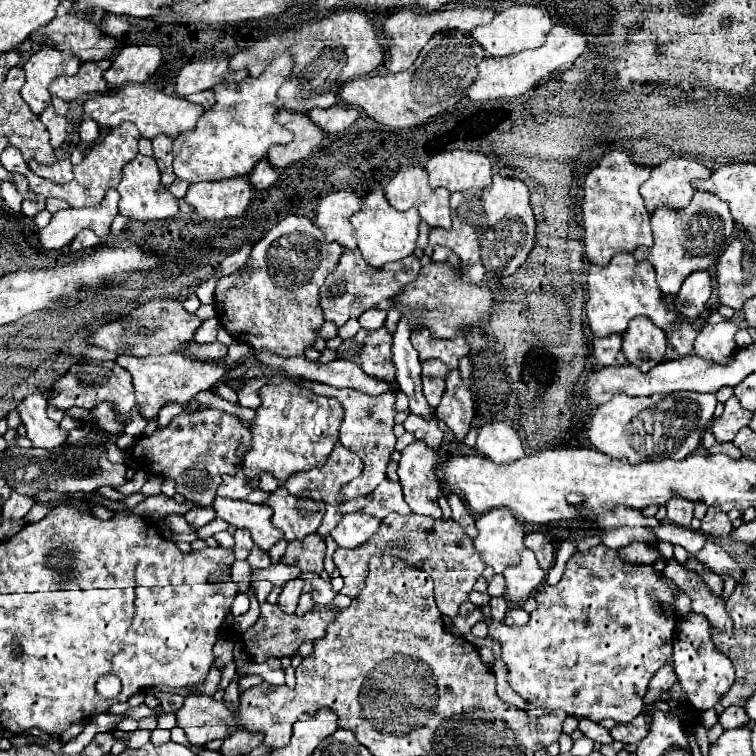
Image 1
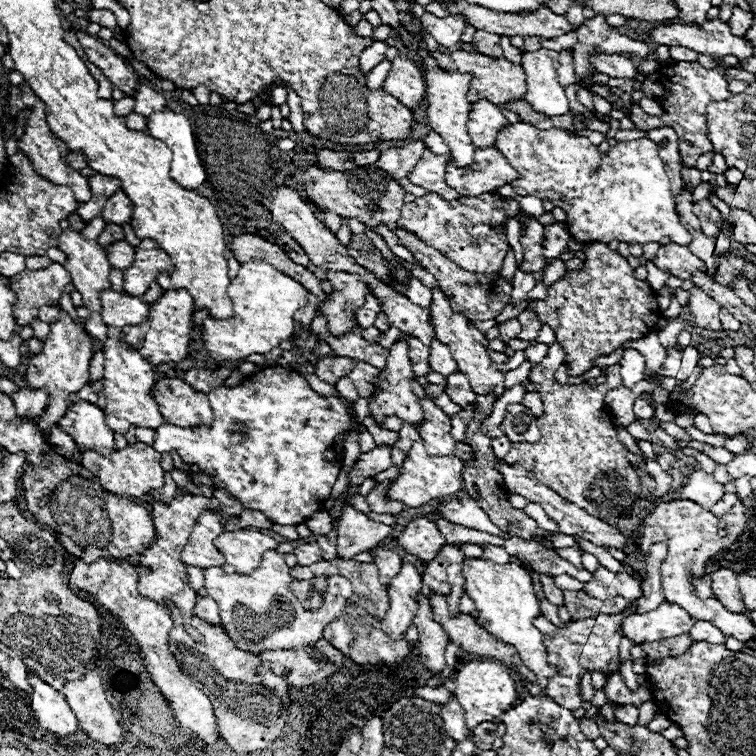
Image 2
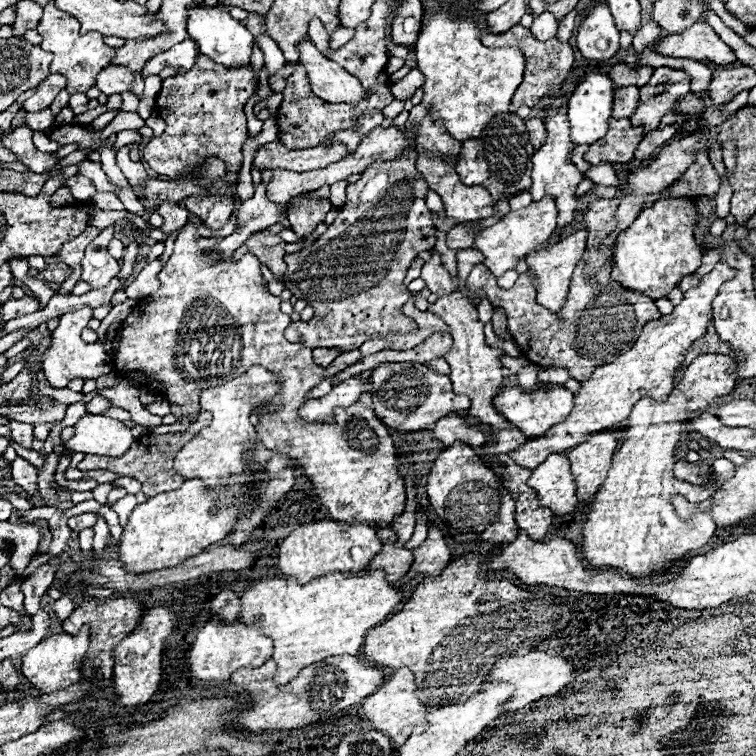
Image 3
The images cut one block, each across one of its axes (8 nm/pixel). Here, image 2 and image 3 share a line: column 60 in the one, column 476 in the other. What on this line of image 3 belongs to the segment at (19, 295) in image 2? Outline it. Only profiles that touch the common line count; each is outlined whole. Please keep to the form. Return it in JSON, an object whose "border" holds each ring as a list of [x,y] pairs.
{"border":[[[580,262],[574,270],[568,296],[568,306],[572,306],[574,310],[564,310],[562,320],[556,320],[556,316],[548,308],[542,308],[536,302],[534,286],[528,274],[520,274],[516,286],[504,290],[496,284],[496,278],[484,264],[476,264],[468,276],[466,286],[472,294],[484,294],[496,308],[502,308],[506,312],[508,330],[522,356],[526,356],[540,368],[566,368],[570,378],[582,382],[590,376],[590,372],[594,372],[594,368],[610,364],[618,360],[618,356],[628,352],[642,334],[642,326],[662,316],[652,298],[642,296],[640,292],[626,290],[620,284],[608,280],[612,262],[608,262],[592,282],[584,280],[582,268],[584,264]]]}

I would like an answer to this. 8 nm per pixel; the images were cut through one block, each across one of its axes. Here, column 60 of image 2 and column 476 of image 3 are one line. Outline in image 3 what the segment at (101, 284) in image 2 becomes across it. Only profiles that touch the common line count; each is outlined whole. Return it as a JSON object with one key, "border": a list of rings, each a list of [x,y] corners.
{"border":[[[544,196],[540,202],[532,202],[530,206],[510,212],[506,218],[498,220],[494,226],[480,230],[474,236],[474,250],[480,250],[484,254],[484,266],[498,278],[502,276],[506,270],[514,270],[518,260],[524,260],[528,254],[538,252],[538,248],[552,236],[554,228],[556,228],[556,206],[554,206],[554,198]]]}

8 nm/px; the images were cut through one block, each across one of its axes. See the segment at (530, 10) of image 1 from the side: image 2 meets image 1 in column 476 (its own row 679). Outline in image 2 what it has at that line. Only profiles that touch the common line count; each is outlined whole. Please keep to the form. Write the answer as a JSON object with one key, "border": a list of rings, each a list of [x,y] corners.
{"border":[[[28,672],[28,682],[32,686],[30,704],[38,726],[60,736],[74,734],[78,730],[78,720],[72,714],[66,698],[50,684],[40,680],[40,676],[36,676],[34,672]]]}

